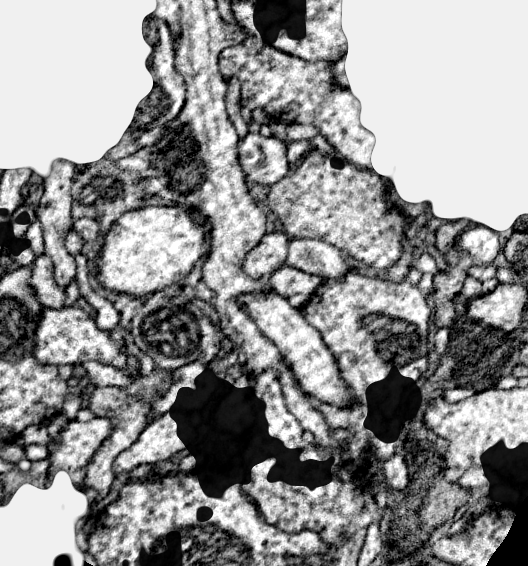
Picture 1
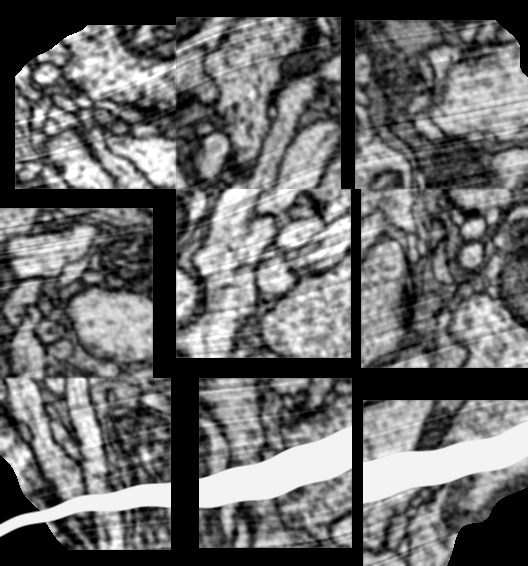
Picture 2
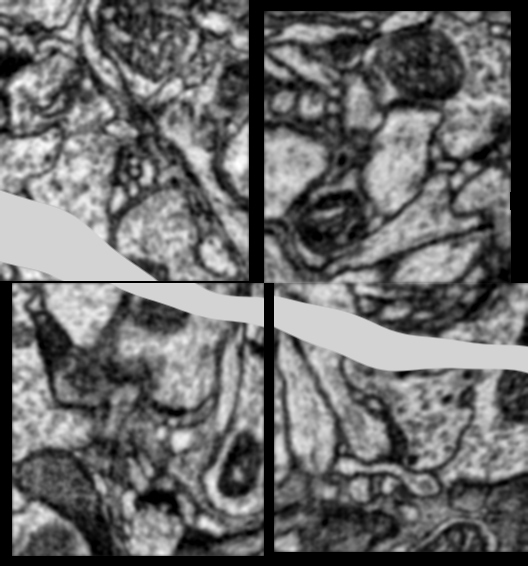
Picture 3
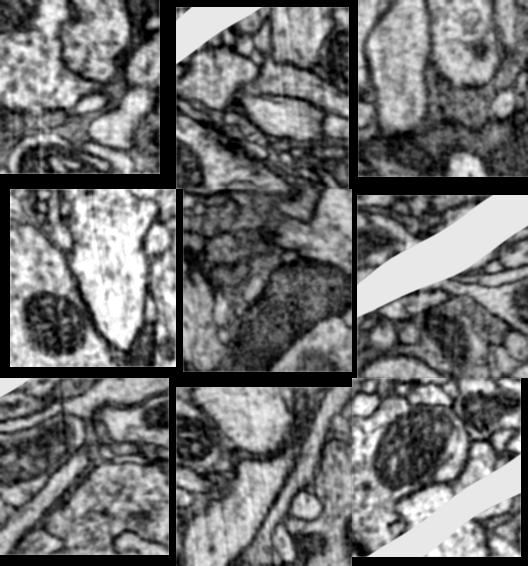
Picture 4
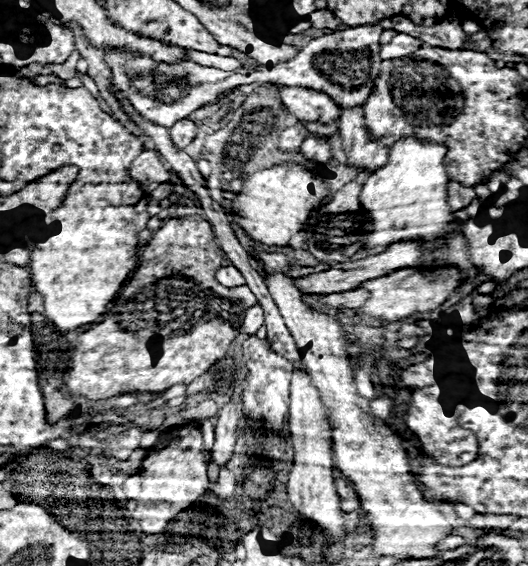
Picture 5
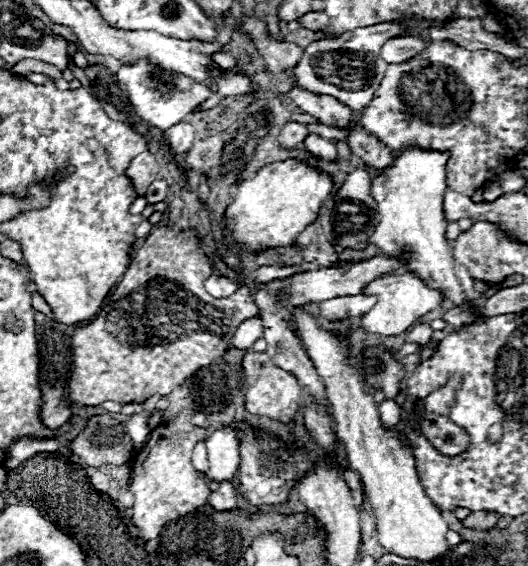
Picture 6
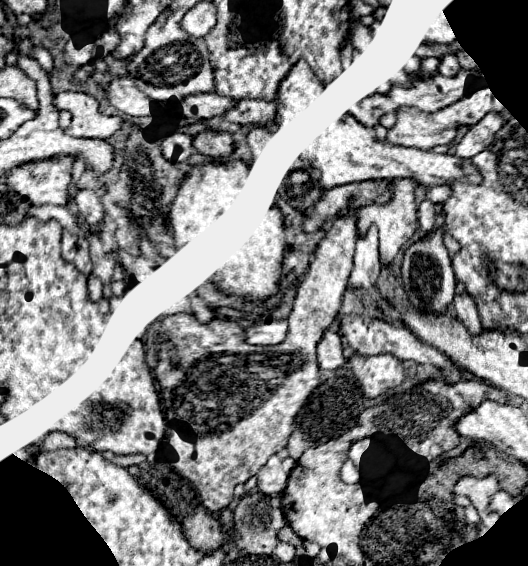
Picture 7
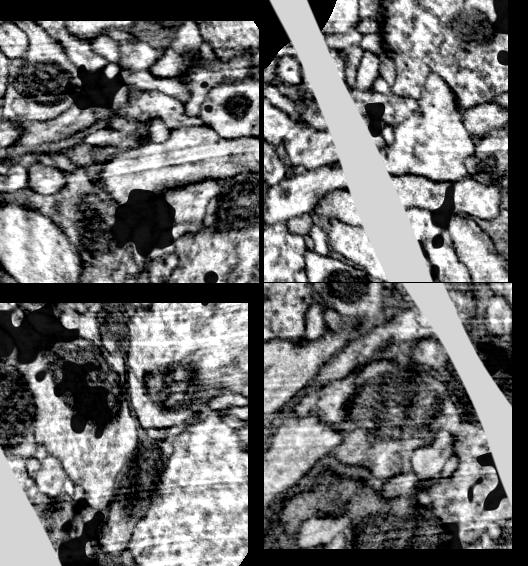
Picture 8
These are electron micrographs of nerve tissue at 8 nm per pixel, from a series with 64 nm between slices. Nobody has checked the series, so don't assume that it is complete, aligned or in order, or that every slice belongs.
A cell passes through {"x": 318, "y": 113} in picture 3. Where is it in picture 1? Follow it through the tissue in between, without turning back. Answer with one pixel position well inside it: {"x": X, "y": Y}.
{"x": 74, "y": 245}

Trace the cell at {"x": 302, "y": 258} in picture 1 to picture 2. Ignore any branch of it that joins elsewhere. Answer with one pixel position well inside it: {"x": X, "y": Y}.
{"x": 336, "y": 240}

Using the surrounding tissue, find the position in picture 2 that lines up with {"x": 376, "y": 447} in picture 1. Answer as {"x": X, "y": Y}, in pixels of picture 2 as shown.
{"x": 334, "y": 87}

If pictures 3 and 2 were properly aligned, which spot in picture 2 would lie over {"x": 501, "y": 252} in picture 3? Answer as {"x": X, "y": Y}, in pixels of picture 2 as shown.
{"x": 119, "y": 124}

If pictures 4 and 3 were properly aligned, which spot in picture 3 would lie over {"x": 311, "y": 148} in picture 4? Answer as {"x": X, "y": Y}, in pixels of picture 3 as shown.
{"x": 408, "y": 289}

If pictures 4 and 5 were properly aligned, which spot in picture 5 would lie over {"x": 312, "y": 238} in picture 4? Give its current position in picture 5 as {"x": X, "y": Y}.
{"x": 49, "y": 428}

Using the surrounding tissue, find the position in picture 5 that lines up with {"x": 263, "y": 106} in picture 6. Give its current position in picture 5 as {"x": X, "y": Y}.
{"x": 262, "y": 111}

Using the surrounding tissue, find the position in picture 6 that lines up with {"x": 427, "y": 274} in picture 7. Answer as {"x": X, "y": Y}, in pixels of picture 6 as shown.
{"x": 380, "y": 368}

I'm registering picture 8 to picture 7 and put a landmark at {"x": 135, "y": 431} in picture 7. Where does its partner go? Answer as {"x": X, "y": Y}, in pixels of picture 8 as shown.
{"x": 152, "y": 407}

